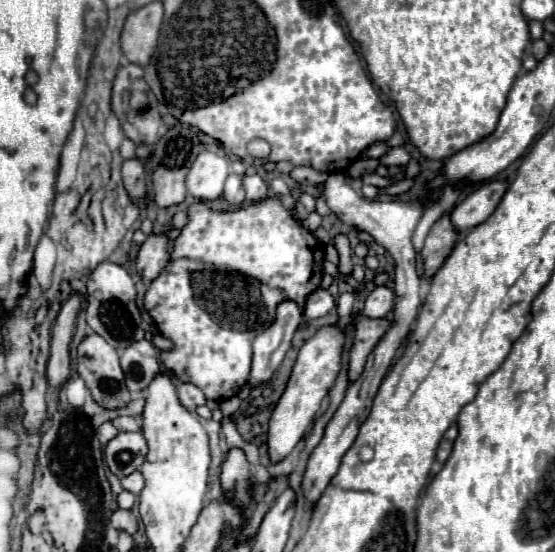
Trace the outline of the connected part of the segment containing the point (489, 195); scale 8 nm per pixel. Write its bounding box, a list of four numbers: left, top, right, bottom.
[450,180,508,232]

